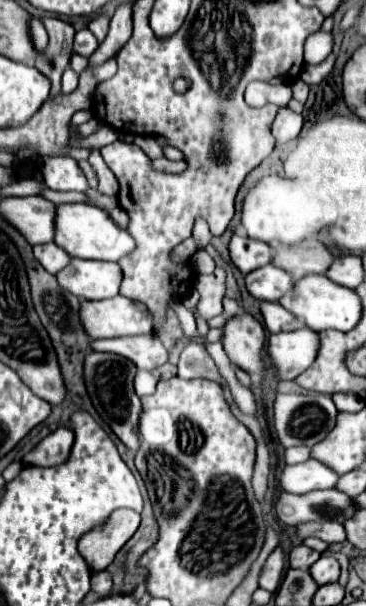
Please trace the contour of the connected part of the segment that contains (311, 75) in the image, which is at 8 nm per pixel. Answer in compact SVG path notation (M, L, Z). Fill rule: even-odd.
M331 53L331 55L329 55L323 63L319 63L319 65L305 65L303 71L301 71L301 79L303 79L309 87L319 85L319 83L331 73L333 63L335 63L335 55Z

